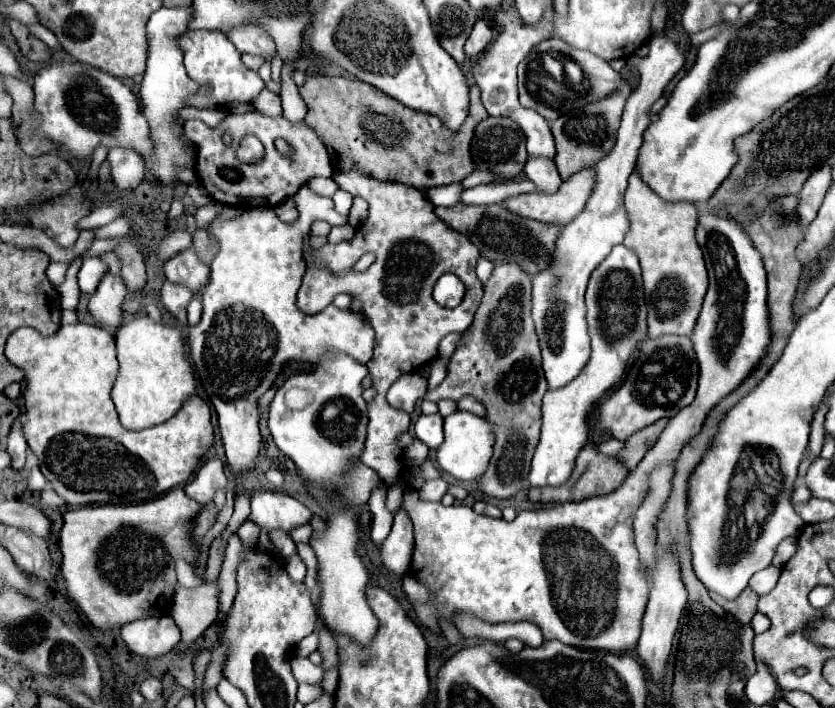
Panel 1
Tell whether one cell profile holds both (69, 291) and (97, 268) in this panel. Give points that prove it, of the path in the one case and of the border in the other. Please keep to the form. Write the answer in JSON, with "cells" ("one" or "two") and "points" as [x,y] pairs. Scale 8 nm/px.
{"cells":"two","points":[[81,293],[80,287],[77,283],[77,273],[80,271],[82,261]]}

